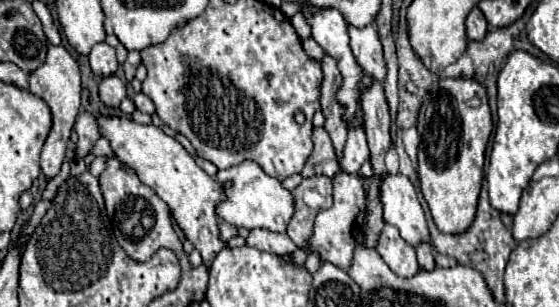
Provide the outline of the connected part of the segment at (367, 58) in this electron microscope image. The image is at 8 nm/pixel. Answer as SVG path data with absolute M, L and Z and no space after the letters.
M349 25L349 37L351 37L351 51L363 71L371 75L377 81L383 81L385 77L385 63L383 63L383 49L379 43L379 35L375 31L375 25L367 25L363 29L355 29Z

